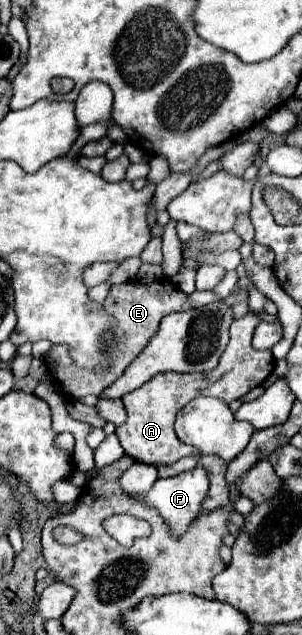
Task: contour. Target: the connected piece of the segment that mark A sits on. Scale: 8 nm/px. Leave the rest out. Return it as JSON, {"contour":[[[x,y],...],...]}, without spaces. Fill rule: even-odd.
{"contour":[[[247,313],[241,319],[235,319],[231,325],[231,339],[227,349],[223,351],[219,365],[211,371],[199,371],[199,373],[157,373],[153,379],[149,379],[145,385],[139,389],[125,394],[123,403],[127,409],[127,421],[117,427],[117,437],[129,457],[135,461],[147,463],[147,465],[169,465],[175,463],[187,455],[199,455],[195,447],[183,445],[175,431],[175,415],[177,411],[187,405],[191,399],[199,395],[209,395],[209,397],[221,397],[225,403],[231,403],[233,399],[239,399],[247,395],[253,387],[261,385],[275,369],[275,359],[270,350],[258,351],[252,346],[252,337],[255,327],[263,319],[261,313]]]}

